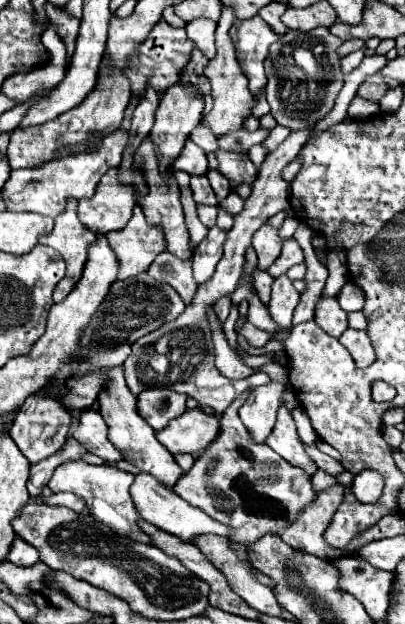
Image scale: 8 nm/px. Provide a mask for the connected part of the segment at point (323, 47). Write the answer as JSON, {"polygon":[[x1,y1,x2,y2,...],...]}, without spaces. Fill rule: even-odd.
{"polygon":[[318,27,314,31,302,33,302,31,286,31,280,41,276,41,270,49,268,61,266,61,266,97,270,103,270,115,278,121,278,125,288,127,290,131,300,131,310,125,316,125,320,119,324,119,336,101,336,95,340,93,344,85,344,73,340,67,342,55,338,53,338,47,344,41,330,33,328,27],[296,47,304,47,314,53,320,73,316,77,308,77,292,59,292,53]]}

